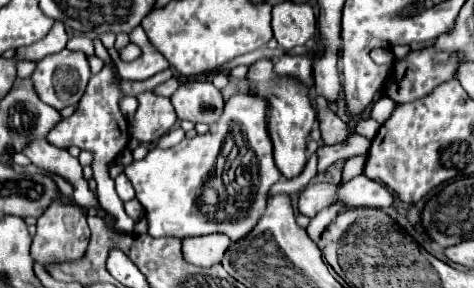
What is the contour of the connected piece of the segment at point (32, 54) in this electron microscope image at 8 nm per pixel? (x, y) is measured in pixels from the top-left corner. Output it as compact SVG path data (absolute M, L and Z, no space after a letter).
M56 22L46 38L34 42L28 48L20 48L18 50L18 58L28 58L28 60L36 60L38 62L38 60L42 60L48 54L54 54L54 52L60 52L62 48L66 48L66 42L68 42L68 36L66 36L64 24Z

